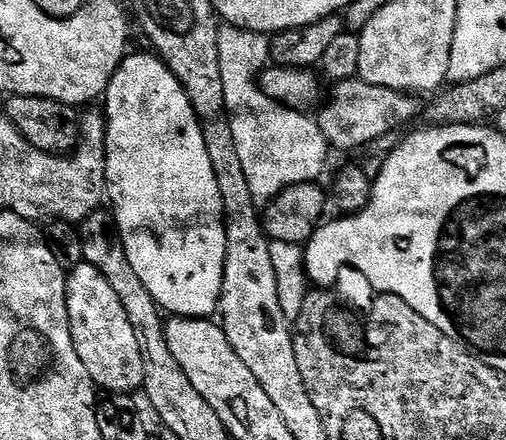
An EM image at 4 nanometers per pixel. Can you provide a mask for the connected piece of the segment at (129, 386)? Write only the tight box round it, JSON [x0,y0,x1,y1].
[66,262,144,396]

